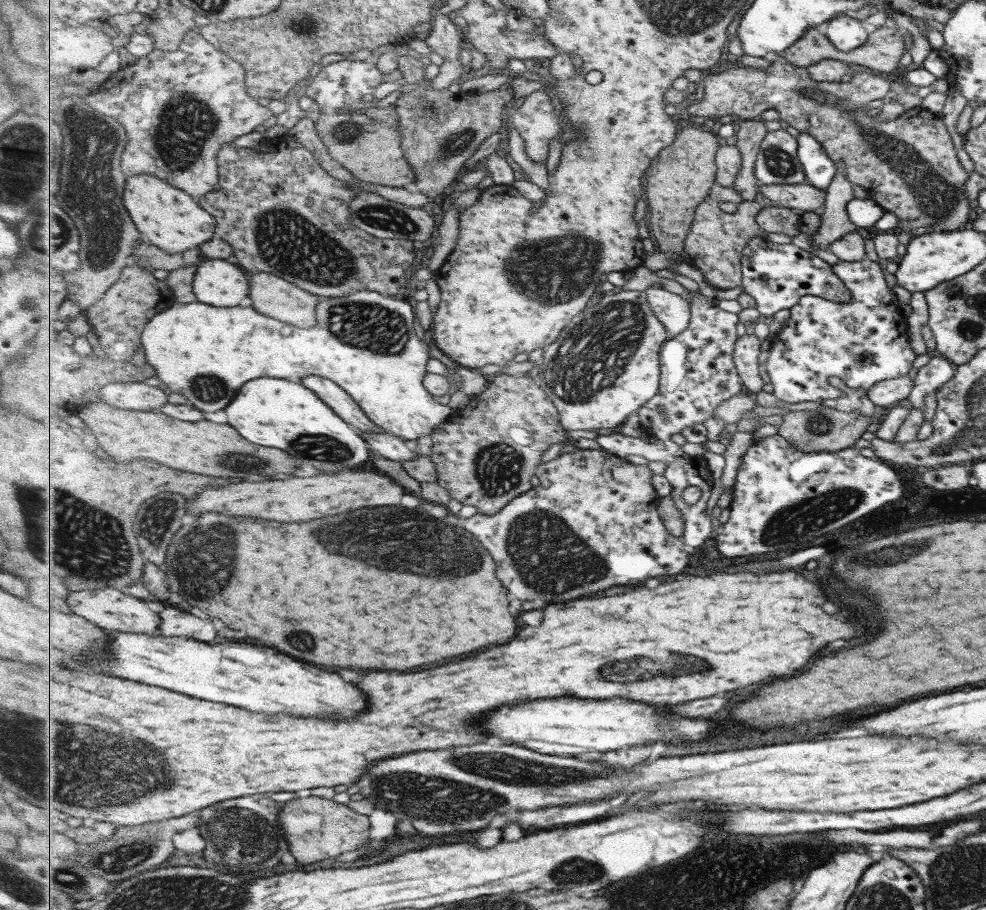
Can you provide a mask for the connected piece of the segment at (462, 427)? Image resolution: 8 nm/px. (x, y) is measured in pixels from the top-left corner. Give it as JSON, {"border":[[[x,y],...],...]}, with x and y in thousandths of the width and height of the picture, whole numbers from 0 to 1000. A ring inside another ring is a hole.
{"border":[[[503,411],[496,427],[479,438],[474,448],[465,451],[437,477],[439,488],[435,503],[443,511],[444,530],[455,537],[458,547],[470,555],[482,556],[488,565],[500,566],[508,563],[525,544],[541,536],[539,525],[551,510],[551,497],[561,488],[576,488],[578,484],[575,482],[575,473],[570,470],[569,455],[550,421],[533,411]]]}

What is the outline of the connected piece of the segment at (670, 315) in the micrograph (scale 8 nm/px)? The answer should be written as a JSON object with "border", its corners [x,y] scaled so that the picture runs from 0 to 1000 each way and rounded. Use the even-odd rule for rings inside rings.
{"border":[[[669,314],[657,315],[654,321],[660,341],[675,358],[680,373],[699,359],[702,351],[702,338],[693,325],[683,323]]]}

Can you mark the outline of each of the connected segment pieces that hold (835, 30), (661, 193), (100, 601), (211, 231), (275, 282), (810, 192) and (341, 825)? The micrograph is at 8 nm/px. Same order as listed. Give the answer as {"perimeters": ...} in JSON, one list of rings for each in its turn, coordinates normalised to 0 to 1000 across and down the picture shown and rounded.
{"perimeters":[[[[861,18],[843,21],[839,24],[839,29],[835,30],[835,36],[842,42],[845,51],[854,57],[870,54],[881,40],[871,23]]],[[[692,136],[688,154],[678,159],[668,174],[660,180],[658,204],[656,204],[657,230],[659,231],[659,253],[668,275],[676,279],[676,286],[687,286],[695,280],[696,262],[708,230],[714,221],[719,220],[721,204],[728,193],[726,173],[730,164],[727,147]]],[[[105,646],[98,648],[83,648],[80,651],[72,651],[69,655],[70,666],[74,668],[76,675],[96,684],[102,690],[111,690],[111,692],[127,692],[127,695],[161,697],[163,698],[164,676],[161,675],[162,663],[155,657],[143,658],[137,657],[129,649],[119,646]]],[[[155,191],[130,195],[126,226],[147,264],[171,278],[203,273],[219,258],[217,236],[203,226],[194,213]]],[[[254,300],[255,304],[255,327],[256,336],[259,336],[263,343],[275,347],[275,349],[283,351],[291,354],[291,356],[299,356],[305,360],[313,360],[317,358],[323,347],[323,336],[326,326],[307,319],[306,315],[299,311],[293,310],[291,307],[285,305],[275,300]]],[[[774,202],[771,212],[777,221],[787,222],[796,229],[810,229],[813,232],[831,232],[838,211],[816,202]]],[[[304,873],[289,881],[283,893],[283,903],[291,925],[295,925],[295,936],[307,949],[317,949],[342,941],[355,941],[364,929],[372,929],[374,924],[378,924],[374,922],[374,896],[364,895],[352,884],[344,884],[334,877]]]]}

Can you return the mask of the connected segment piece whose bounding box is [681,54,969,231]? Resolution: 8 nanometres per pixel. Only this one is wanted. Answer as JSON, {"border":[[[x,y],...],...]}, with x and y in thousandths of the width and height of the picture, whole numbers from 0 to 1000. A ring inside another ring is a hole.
{"border":[[[787,59],[782,63],[783,70],[778,74],[778,76],[771,77],[770,75],[763,75],[760,73],[749,74],[749,75],[740,75],[726,80],[724,82],[716,82],[716,86],[713,87],[711,95],[715,98],[715,108],[713,112],[705,114],[705,116],[699,116],[692,119],[695,125],[700,129],[707,129],[709,132],[716,132],[720,127],[739,127],[740,125],[746,125],[752,131],[764,131],[766,127],[772,127],[776,121],[782,121],[782,119],[789,122],[791,130],[797,133],[801,138],[806,142],[809,142],[810,145],[818,145],[826,149],[826,153],[837,164],[839,171],[847,178],[855,178],[857,182],[857,193],[859,198],[863,200],[864,203],[873,204],[878,212],[880,218],[888,222],[897,232],[904,233],[910,237],[912,241],[912,248],[916,248],[917,252],[926,252],[931,248],[942,248],[943,253],[946,253],[946,246],[950,244],[955,244],[955,249],[952,252],[954,254],[970,254],[973,251],[976,251],[977,246],[981,242],[981,236],[983,233],[983,220],[980,218],[977,209],[977,204],[983,191],[977,187],[977,182],[973,180],[973,177],[970,173],[970,165],[967,163],[967,157],[965,157],[965,149],[960,147],[960,140],[956,136],[955,130],[952,125],[944,124],[938,121],[936,118],[926,118],[922,121],[917,121],[910,130],[906,132],[896,132],[889,133],[885,132],[885,129],[881,129],[878,124],[877,114],[883,112],[883,110],[889,109],[899,109],[900,108],[900,90],[896,88],[895,85],[889,82],[889,79],[878,79],[871,78],[864,81],[864,85],[860,90],[829,90],[828,88],[822,87],[818,82],[818,74],[809,74],[802,68],[798,67],[798,64],[794,59]]]}

